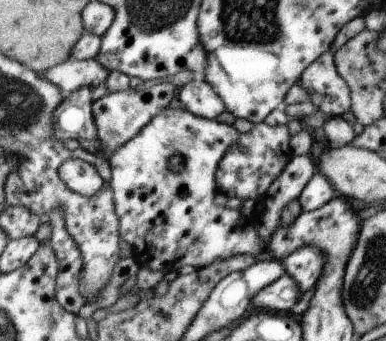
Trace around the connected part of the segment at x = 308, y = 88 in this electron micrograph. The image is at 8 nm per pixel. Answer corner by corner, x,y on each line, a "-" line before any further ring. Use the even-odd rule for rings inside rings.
328,48
303,69
297,84
309,95
309,103
329,117
341,117
350,109
349,88
336,74
333,65
335,49

